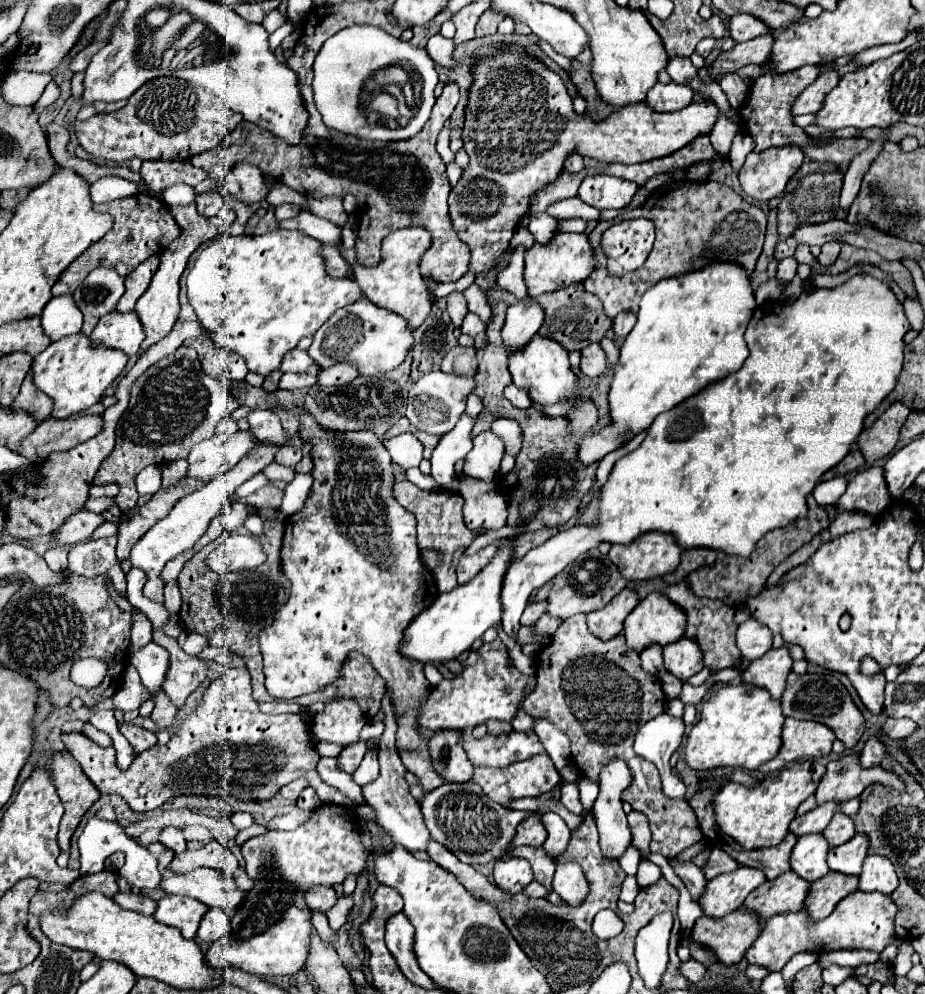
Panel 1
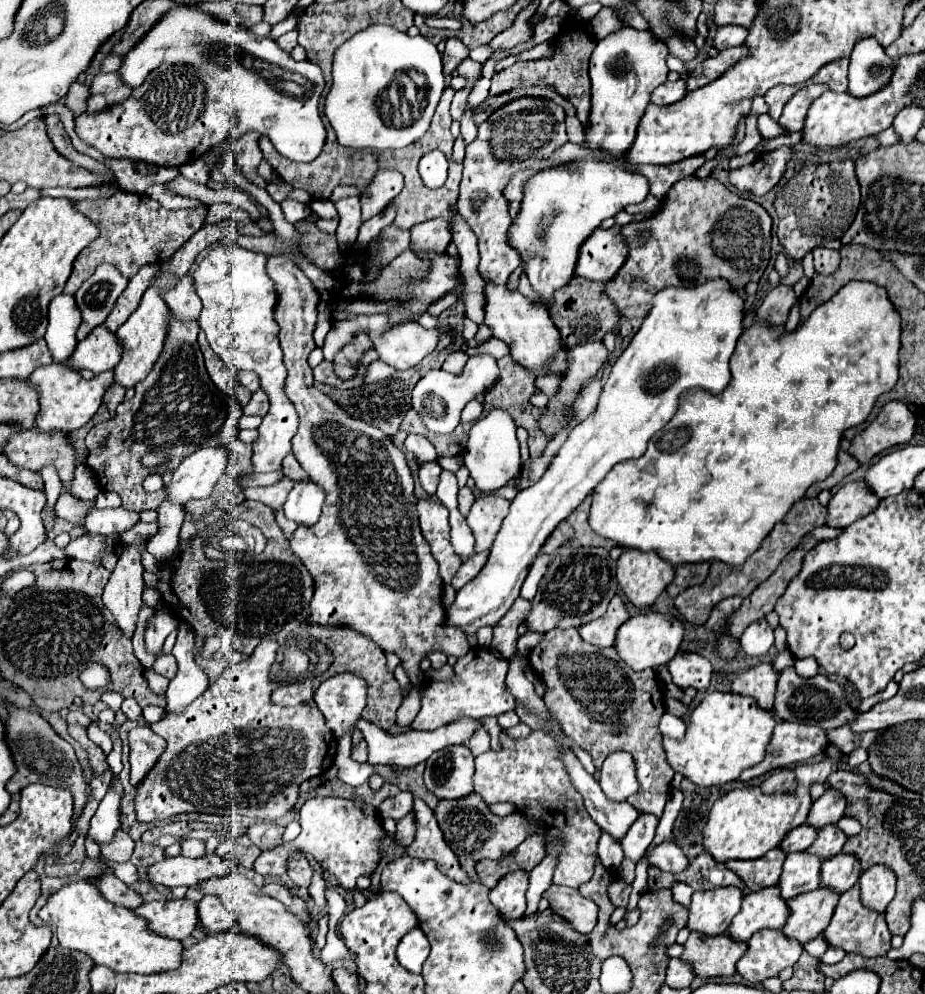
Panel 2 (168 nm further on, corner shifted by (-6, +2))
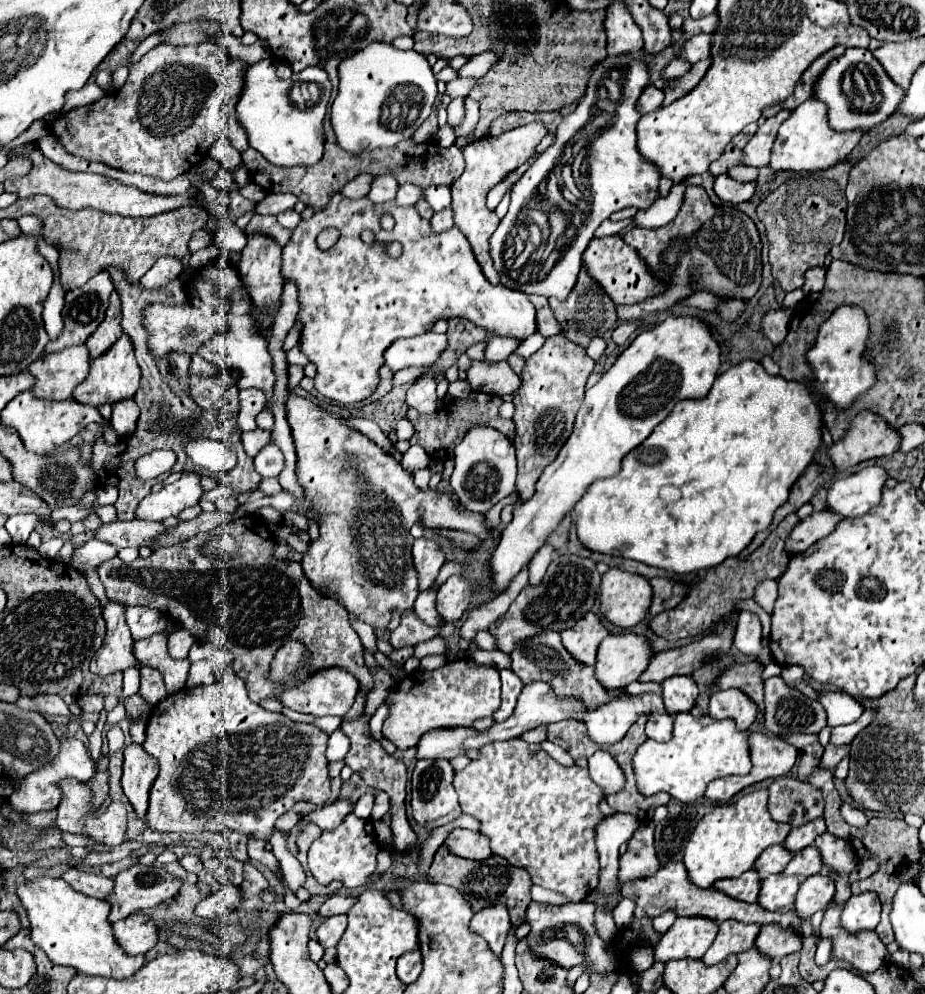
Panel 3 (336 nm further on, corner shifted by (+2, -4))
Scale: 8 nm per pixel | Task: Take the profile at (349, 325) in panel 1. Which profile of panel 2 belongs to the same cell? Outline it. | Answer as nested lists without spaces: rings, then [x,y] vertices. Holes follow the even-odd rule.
[[[354,314],[348,320],[340,320],[336,324],[332,324],[332,330],[328,332],[322,352],[324,352],[324,360],[332,362],[336,352],[340,352],[346,344],[350,344],[350,340],[354,340],[354,336],[358,336],[358,332],[366,332],[374,344],[374,350],[378,352],[378,358],[382,362],[386,362],[388,366],[396,368],[396,370],[406,370],[416,366],[426,354],[430,354],[436,344],[438,344],[438,330],[432,328],[424,328],[418,322],[406,322],[406,324],[394,324],[394,328],[390,328],[390,322],[386,322],[388,314]]]

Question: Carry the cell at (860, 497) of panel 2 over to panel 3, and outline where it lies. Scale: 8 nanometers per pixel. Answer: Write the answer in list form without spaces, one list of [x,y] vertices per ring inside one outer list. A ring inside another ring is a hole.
[[[820,510],[810,514],[802,522],[798,522],[796,528],[790,532],[790,538],[786,540],[786,554],[796,556],[804,552],[808,546],[818,542],[820,538],[826,538],[838,522],[840,518],[830,510]]]

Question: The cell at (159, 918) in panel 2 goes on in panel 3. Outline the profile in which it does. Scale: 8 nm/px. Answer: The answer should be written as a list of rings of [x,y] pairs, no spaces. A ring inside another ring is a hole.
[[[132,914],[114,922],[112,934],[114,940],[118,940],[118,946],[124,950],[124,954],[130,956],[146,954],[158,942],[158,932],[154,928],[152,918],[142,914]]]

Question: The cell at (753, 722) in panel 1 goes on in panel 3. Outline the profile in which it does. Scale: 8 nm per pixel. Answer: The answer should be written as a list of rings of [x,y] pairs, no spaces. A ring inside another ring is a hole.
[[[676,714],[670,742],[646,740],[634,754],[632,766],[642,796],[668,792],[674,800],[694,802],[704,796],[706,786],[722,776],[748,774],[748,730],[740,732],[732,720],[714,720],[708,714],[700,720],[692,714]]]

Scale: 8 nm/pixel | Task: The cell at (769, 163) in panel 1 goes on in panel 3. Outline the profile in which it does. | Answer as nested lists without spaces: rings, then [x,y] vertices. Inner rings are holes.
[[[722,174],[714,180],[714,192],[722,202],[732,202],[732,204],[748,202],[754,196],[754,190],[756,190],[756,182],[742,184],[742,182],[732,180],[726,174]]]

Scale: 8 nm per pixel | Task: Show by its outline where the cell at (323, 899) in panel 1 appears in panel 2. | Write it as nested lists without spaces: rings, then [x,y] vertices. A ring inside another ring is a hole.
[[[292,854],[288,860],[288,874],[292,878],[294,884],[298,884],[300,888],[308,888],[314,876],[314,868],[310,866],[310,862],[306,860],[304,854]]]

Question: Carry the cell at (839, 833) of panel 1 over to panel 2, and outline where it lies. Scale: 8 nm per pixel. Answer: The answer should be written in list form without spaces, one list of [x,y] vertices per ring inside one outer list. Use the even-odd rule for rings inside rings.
[[[828,824],[826,828],[822,828],[818,832],[818,840],[808,848],[808,852],[826,860],[830,856],[840,854],[846,840],[848,840],[848,836],[836,824]]]

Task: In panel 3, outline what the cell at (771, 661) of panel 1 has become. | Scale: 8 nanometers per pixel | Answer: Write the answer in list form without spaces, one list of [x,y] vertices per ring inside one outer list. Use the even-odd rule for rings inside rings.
[[[724,690],[710,696],[710,718],[730,718],[736,722],[738,730],[748,730],[748,726],[756,720],[758,708],[756,704],[740,690]]]

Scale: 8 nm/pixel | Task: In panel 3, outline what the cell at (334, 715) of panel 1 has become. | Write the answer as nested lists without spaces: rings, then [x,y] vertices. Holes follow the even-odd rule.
[[[332,666],[330,670],[316,670],[314,674],[310,674],[306,680],[296,682],[292,688],[286,688],[278,694],[278,700],[302,714],[312,714],[312,716],[344,716],[350,706],[354,704],[354,698],[358,694],[358,680],[354,678],[354,674],[350,674],[348,670],[338,670],[336,666]]]

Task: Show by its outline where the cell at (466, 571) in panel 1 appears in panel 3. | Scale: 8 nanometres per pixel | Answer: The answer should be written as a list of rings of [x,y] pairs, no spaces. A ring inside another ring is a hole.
[[[450,576],[448,582],[438,590],[436,610],[444,618],[444,622],[458,622],[468,608],[468,598],[470,580],[466,580],[464,576]]]

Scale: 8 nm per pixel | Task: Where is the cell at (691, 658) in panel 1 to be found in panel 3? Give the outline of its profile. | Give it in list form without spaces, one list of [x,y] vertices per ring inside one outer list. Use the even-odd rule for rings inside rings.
[[[674,676],[662,682],[664,688],[664,706],[668,714],[678,712],[690,712],[698,698],[698,686],[692,680],[692,676]]]

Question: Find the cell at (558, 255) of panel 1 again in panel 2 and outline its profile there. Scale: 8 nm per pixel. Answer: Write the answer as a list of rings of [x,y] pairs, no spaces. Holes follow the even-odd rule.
[[[594,230],[580,248],[574,274],[586,280],[610,280],[624,264],[628,248],[614,230]]]

